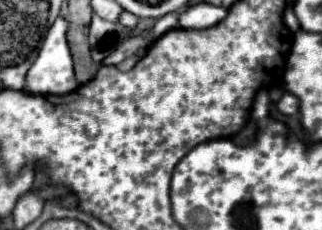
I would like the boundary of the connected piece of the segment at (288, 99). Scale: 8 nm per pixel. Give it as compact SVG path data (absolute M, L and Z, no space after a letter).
M286 90L276 108L278 108L282 114L296 114L296 112L300 110L300 108L298 108L298 98L296 98L292 92Z

